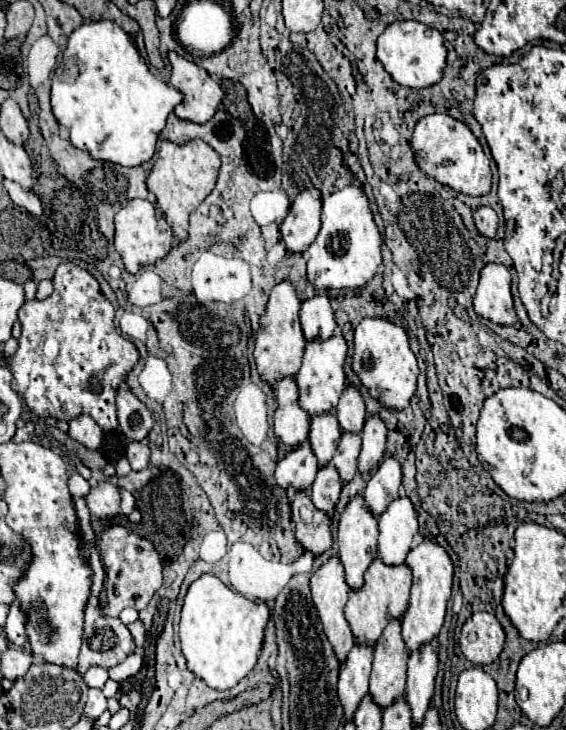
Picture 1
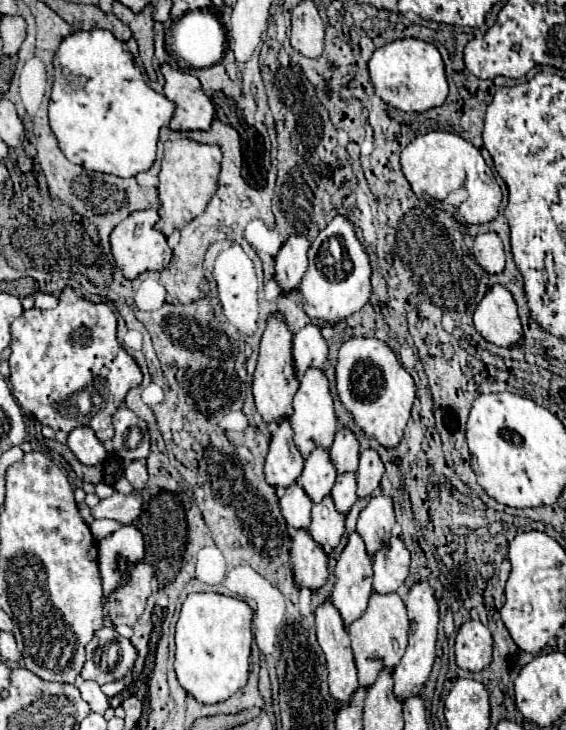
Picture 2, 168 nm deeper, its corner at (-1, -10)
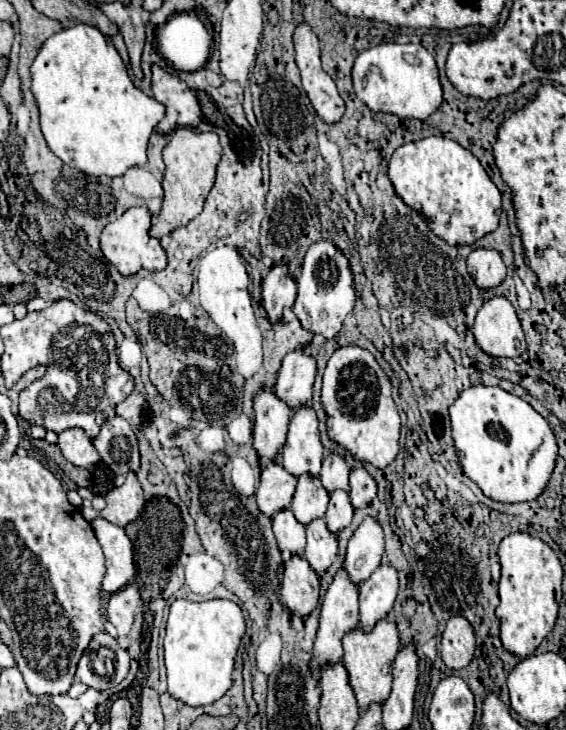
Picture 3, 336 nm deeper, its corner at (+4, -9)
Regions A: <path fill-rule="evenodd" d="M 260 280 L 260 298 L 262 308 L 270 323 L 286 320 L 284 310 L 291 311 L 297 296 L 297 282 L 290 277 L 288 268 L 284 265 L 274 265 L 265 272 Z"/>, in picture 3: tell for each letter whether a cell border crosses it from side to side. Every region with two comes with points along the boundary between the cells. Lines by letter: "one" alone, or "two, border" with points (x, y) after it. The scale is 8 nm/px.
A: one

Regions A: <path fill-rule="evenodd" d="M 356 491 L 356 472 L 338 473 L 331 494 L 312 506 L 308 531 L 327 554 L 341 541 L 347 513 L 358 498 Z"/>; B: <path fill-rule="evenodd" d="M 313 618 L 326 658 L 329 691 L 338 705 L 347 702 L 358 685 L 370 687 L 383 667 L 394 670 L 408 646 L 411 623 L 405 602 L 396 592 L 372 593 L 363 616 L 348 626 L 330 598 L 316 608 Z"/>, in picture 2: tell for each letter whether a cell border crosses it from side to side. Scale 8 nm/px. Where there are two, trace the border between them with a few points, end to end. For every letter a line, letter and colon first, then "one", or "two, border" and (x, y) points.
A: two, border (330, 494), (333, 505), (345, 516)
B: two, border (348, 626), (349, 646), (356, 667), (358, 684)

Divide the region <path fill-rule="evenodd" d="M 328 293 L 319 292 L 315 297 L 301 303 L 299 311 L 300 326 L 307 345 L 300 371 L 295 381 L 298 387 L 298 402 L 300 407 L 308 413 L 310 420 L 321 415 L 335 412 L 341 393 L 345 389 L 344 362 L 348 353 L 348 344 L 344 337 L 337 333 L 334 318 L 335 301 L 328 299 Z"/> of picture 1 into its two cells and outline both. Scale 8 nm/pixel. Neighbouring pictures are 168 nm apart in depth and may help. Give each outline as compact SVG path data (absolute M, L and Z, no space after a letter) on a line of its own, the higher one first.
M319 292L313 299L301 303L300 326L307 342L326 341L337 332L334 318L335 301L330 301L328 296L328 293Z
M337 332L326 341L307 342L302 366L295 381L298 387L299 405L308 413L310 420L335 412L341 393L345 389L344 362L346 362L348 348L344 337Z

